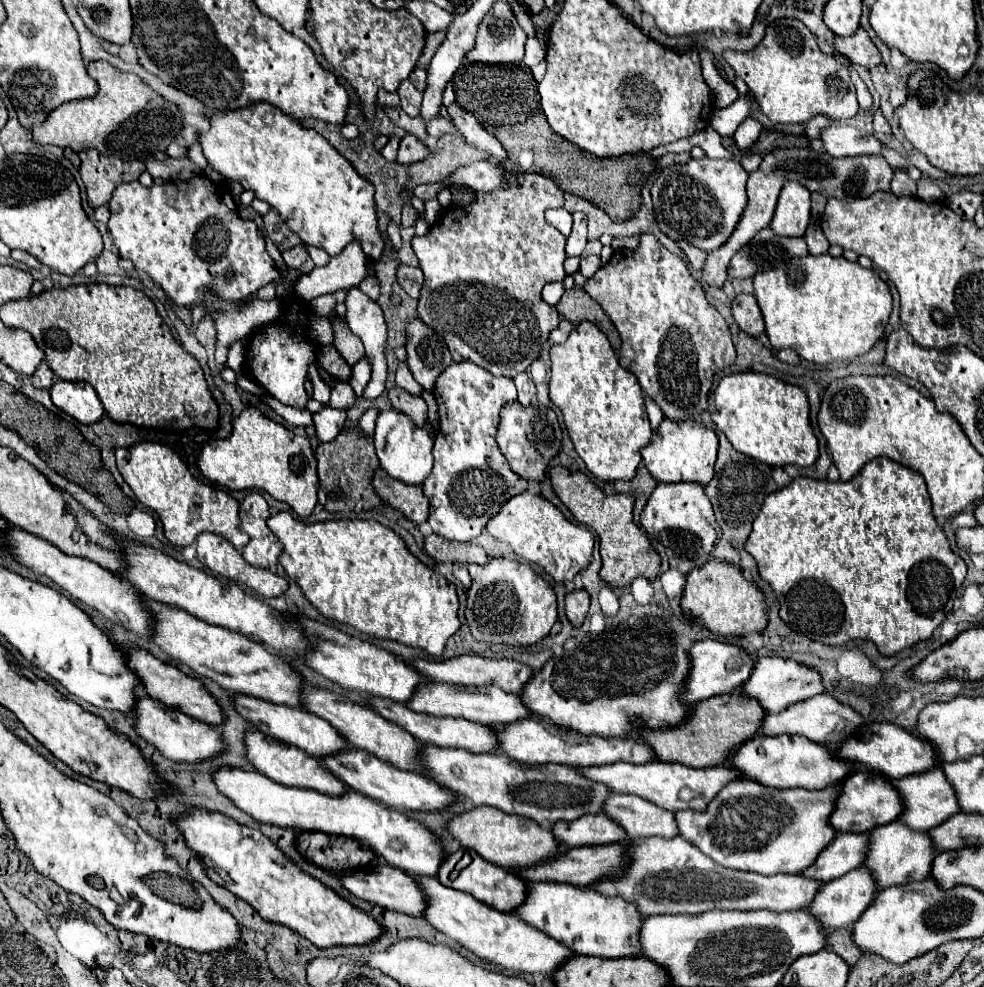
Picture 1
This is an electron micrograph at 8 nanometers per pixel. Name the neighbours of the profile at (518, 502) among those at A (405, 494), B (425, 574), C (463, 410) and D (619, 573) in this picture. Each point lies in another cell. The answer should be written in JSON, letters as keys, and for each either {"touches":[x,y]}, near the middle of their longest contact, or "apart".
{"A":"apart","B":"apart","C":{"touches":[502,506]},"D":{"touches":[587,527]}}

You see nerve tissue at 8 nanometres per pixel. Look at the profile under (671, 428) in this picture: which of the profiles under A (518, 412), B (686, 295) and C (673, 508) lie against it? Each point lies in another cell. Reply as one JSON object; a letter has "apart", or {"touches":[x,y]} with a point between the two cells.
{"A":"apart","B":{"touches":[680,418]},"C":{"touches":[682,481]}}

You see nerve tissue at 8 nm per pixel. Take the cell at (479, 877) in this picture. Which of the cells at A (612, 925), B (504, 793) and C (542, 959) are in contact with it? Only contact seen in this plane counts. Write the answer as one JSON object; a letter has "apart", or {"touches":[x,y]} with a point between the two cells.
{"A":{"touches":[524,899]},"B":"apart","C":{"touches":[473,897]}}

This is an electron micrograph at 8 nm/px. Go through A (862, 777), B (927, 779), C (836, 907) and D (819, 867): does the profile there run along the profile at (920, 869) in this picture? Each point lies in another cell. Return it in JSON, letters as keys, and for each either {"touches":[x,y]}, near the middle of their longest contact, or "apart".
{"A":{"touches":[882,824]},"B":{"touches":[911,827]},"C":{"touches":[872,875]},"D":{"touches":[866,850]}}

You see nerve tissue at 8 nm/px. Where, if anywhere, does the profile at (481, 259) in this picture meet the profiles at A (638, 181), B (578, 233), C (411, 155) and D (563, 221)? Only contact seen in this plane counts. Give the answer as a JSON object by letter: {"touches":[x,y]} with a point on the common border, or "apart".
{"A":{"touches":[542,175]},"B":{"touches":[564,247]},"C":"apart","D":{"touches":[552,224]}}

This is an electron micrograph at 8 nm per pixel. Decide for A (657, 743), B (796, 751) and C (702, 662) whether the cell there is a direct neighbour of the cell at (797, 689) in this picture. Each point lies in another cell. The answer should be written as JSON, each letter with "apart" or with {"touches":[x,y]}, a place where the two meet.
{"A":{"touches":[754,699]},"B":"apart","C":{"touches":[750,674]}}

